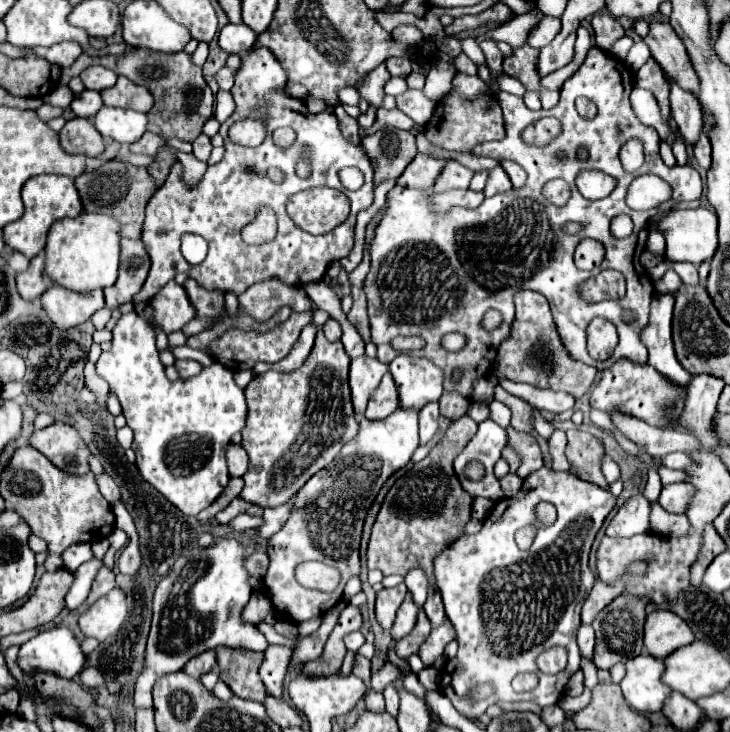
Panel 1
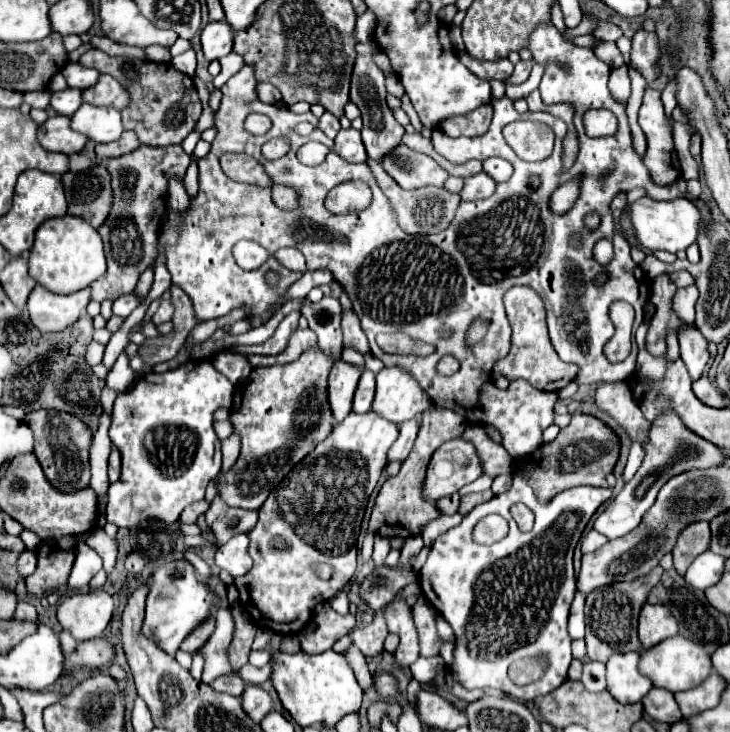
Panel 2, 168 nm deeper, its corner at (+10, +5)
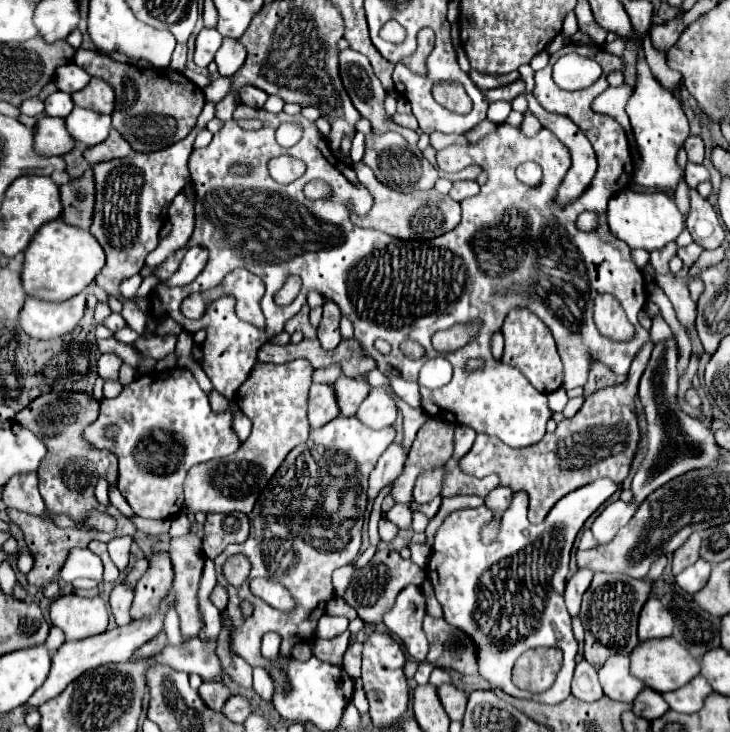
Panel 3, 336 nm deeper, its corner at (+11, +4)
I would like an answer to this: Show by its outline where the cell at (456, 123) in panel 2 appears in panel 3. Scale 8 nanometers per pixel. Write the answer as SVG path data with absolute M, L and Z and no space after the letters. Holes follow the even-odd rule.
M483 120L483 122L479 122L471 132L467 132L465 136L467 136L467 140L469 140L469 142L479 142L479 140L483 140L487 134L491 134L495 128L497 128L497 126L495 126L493 122Z

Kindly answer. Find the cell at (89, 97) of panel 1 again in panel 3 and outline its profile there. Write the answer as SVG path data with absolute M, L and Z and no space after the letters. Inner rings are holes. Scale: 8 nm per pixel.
M55 92L45 100L45 114L47 116L57 116L57 118L67 118L69 112L73 110L73 100L65 92Z

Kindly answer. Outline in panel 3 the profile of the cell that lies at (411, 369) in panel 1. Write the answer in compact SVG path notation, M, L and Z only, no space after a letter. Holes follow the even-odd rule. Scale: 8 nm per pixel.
M371 388L369 396L361 402L357 410L357 420L361 420L369 428L385 428L391 426L397 418L397 406L385 388Z

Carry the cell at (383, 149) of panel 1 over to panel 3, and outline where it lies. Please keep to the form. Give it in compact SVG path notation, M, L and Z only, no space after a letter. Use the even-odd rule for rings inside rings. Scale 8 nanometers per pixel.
M349 48L349 50L341 50L341 56L339 56L339 76L341 76L341 80L343 80L343 86L345 86L347 94L351 96L353 106L359 110L359 114L361 114L363 118L367 118L367 120L371 122L375 134L383 134L383 132L395 130L395 132L401 132L403 137L411 145L417 144L418 134L416 131L401 128L401 126L397 126L397 124L385 120L385 110L383 110L385 90L383 90L379 78L373 74L373 68L371 68L371 64L369 64L369 60L367 60L365 56L361 56L359 52L355 52L355 50L351 50L351 48Z

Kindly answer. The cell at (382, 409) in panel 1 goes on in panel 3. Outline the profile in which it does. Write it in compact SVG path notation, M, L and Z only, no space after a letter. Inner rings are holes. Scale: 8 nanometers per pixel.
M339 376L333 388L337 392L337 404L341 406L343 416L355 416L359 404L365 400L365 396L371 390L371 386L365 380L347 378L347 376Z

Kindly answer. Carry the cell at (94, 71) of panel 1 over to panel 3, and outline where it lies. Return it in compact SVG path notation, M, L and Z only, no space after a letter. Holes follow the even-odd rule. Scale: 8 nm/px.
M65 64L65 66L57 68L57 72L55 72L57 90L67 92L67 94L83 90L89 84L89 80L91 80L91 76L77 64Z

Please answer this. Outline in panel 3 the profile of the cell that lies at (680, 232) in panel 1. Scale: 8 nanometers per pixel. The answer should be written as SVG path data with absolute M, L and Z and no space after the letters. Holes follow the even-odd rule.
M631 190L619 192L617 196L613 196L609 200L607 206L607 224L613 236L617 236L619 240L627 242L629 248L637 250L643 248L647 252L655 250L655 248L663 248L667 242L675 240L681 230L683 230L683 216L679 212L679 208L675 206L675 202L657 192L657 194L635 194Z

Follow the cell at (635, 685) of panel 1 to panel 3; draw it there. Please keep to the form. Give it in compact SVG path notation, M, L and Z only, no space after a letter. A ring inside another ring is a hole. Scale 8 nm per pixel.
M613 654L607 662L599 668L599 682L611 700L619 702L633 702L635 696L643 690L643 682L629 674L629 656Z

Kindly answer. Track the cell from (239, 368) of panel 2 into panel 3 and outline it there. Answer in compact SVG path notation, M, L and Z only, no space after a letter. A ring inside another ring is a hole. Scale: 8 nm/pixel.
M565 44L559 52L551 54L549 66L541 72L535 74L535 98L541 102L541 106L547 112L555 112L555 114L565 114L567 118L571 118L589 138L589 142L593 144L595 152L597 152L597 164L599 170L595 174L595 178L591 180L591 184L585 188L585 192L573 200L567 206L557 204L557 188L561 186L569 166L571 166L571 154L569 148L565 144L559 142L559 138L555 138L553 132L549 132L547 128L543 128L535 138L525 138L521 134L519 128L513 128L509 124L499 124L497 130L493 134L489 134L485 140L477 142L477 144L469 144L469 146L447 146L443 150L437 152L437 164L439 168L455 168L455 154L461 154L461 164L469 166L469 164L479 164L483 168L489 170L489 182L481 188L481 192L477 196L465 198L461 202L463 208L463 218L459 222L457 228L453 228L451 232L437 236L433 240L399 240L393 236L387 236L383 232L371 232L365 228L357 228L351 224L349 214L351 210L355 210L357 214L367 214L371 204L373 204L373 196L371 192L357 180L355 170L347 164L343 164L341 160L335 158L335 154L331 152L327 140L323 140L319 136L319 130L313 122L305 120L301 114L297 116L289 116L285 112L279 114L271 114L265 112L261 108L251 108L245 104L239 104L237 110L233 112L233 120L225 122L225 126L213 136L211 144L201 148L201 150L193 150L193 154L189 156L189 174L191 174L191 184L193 184L193 192L195 192L195 232L189 238L189 244L185 248L179 248L177 252L173 252L161 266L143 266L141 276L149 276L155 274L157 276L157 286L155 286L155 296L159 298L159 304L150 304L151 311L156 319L162 318L162 309L168 317L173 318L175 322L179 322L187 332L197 332L197 330L205 330L205 342L201 344L201 366L205 370L205 374L209 376L211 384L215 384L213 388L217 392L221 392L227 398L233 398L237 388L247 380L255 360L257 360L257 352L263 346L263 336L265 340L279 334L285 326L285 322L289 318L293 318L303 304L307 302L307 294L311 290L319 292L323 298L333 300L343 316L347 316L353 326L355 326L355 338L359 340L361 348L365 354L369 354L375 362L377 368L381 372L393 372L397 376L401 376L403 380L411 380L417 382L417 374L421 370L421 364L425 364L427 360L431 360L433 356L445 356L451 364L453 364L453 380L437 390L431 388L421 388L421 408L437 418L447 420L449 424L463 424L473 428L475 432L483 432L489 436L497 436L503 444L513 446L513 448L523 448L523 446L531 446L537 444L543 436L545 436L545 424L535 418L535 412L523 412L521 410L521 396L519 396L519 388L521 388L521 372L509 364L505 364L503 360L495 360L491 354L491 334L501 330L501 324L505 320L507 314L513 308L527 308L533 314L537 314L553 332L557 348L559 348L559 356L563 360L565 366L565 376L563 376L563 386L565 388L575 388L575 386L585 386L587 382L587 374L589 374L589 360L595 356L597 360L601 360L603 364L607 364L615 374L619 376L627 376L629 366L633 362L633 358L637 356L637 352L641 350L643 344L649 342L649 330L641 328L637 322L637 314L639 310L645 306L647 296L645 292L645 282L643 282L643 274L641 270L635 266L633 256L631 256L631 248L615 238L609 232L607 220L605 220L605 210L607 210L607 202L609 198L617 192L629 186L631 182L631 174L633 174L633 162L631 162L631 154L629 154L629 142L625 136L625 130L621 128L621 124L617 124L611 116L605 114L597 114L591 110L591 102L609 86L607 84L607 74L617 72L623 68L623 62L619 56L613 56L609 52L605 52L599 46L579 46L579 44ZM569 52L577 52L585 58L593 58L595 62L599 62L599 66L603 68L601 78L597 80L597 84L593 84L587 90L579 90L579 92L565 92L561 90L553 78L551 78L551 68L557 62L557 58L569 54ZM243 118L255 118L263 122L261 130L243 130L239 128L239 120ZM281 122L299 122L305 130L303 138L291 146L291 148L283 148L277 144L273 130L277 130L281 126ZM279 154L289 154L289 156L297 156L307 164L307 172L291 182L291 184L279 184L269 176L267 170L267 162L273 156ZM235 162L241 162L245 166L251 168L249 174L241 176L241 174L231 174L231 166L235 166ZM521 162L537 162L543 168L543 182L537 188L525 186L523 182L517 180L515 176L515 168ZM309 180L327 180L333 188L333 198L331 200L307 200L303 196L303 186ZM585 210L595 210L595 214L599 216L599 230L597 232L581 232L577 228L577 216ZM191 246L205 246L209 250L209 262L203 268L203 272L187 286L175 286L169 288L165 286L165 280L173 276L173 272L179 268L181 258L185 256L185 250ZM235 268L245 268L253 274L257 274L263 282L265 282L265 296L261 298L261 308L267 320L267 328L265 332L259 328L251 328L249 322L243 322L237 318L235 314L235 306L233 306L233 298L217 298L213 302L207 304L205 314L199 320L189 320L181 314L179 306L183 302L183 298L187 298L193 292L203 292L209 290L213 286L217 286L223 278L225 272L231 272ZM287 276L301 276L303 280L303 288L301 294L297 296L297 300L289 306L277 306L275 302L269 302L273 298L273 294L281 288L281 284L285 282ZM597 294L613 294L619 298L619 302L623 304L623 310L629 318L629 322L635 326L635 338L629 344L615 344L607 338L603 338L593 322L593 300ZM465 320L481 320L481 328L479 334L467 342L463 348L453 350L453 352L437 352L431 346L431 336L437 330L447 330L459 322ZM377 338L385 338L393 350L389 352L389 356L379 354L373 348L373 340ZM403 340L415 340L419 342L427 354L421 360L409 360L407 356L403 356L403 352L399 350L399 344ZM467 360L483 360L483 368L477 370L467 370L465 364Z

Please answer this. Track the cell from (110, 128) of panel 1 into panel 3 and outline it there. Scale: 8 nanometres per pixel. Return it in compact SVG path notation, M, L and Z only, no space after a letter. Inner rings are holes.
M75 106L65 120L65 126L67 126L67 132L73 136L73 140L83 142L87 146L95 146L109 136L111 116Z

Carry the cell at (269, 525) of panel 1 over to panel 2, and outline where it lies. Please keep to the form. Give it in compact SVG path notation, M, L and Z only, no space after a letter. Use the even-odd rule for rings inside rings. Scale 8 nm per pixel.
M248 533L234 535L234 539L224 543L216 553L216 565L226 569L234 579L246 575L252 567L252 559L248 557Z

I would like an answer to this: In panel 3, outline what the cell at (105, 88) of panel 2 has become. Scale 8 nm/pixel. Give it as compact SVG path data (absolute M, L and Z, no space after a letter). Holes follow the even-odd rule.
M91 78L87 88L73 94L75 106L89 108L89 110L95 110L95 112L101 112L101 114L113 112L113 100L115 100L113 88L101 78Z

